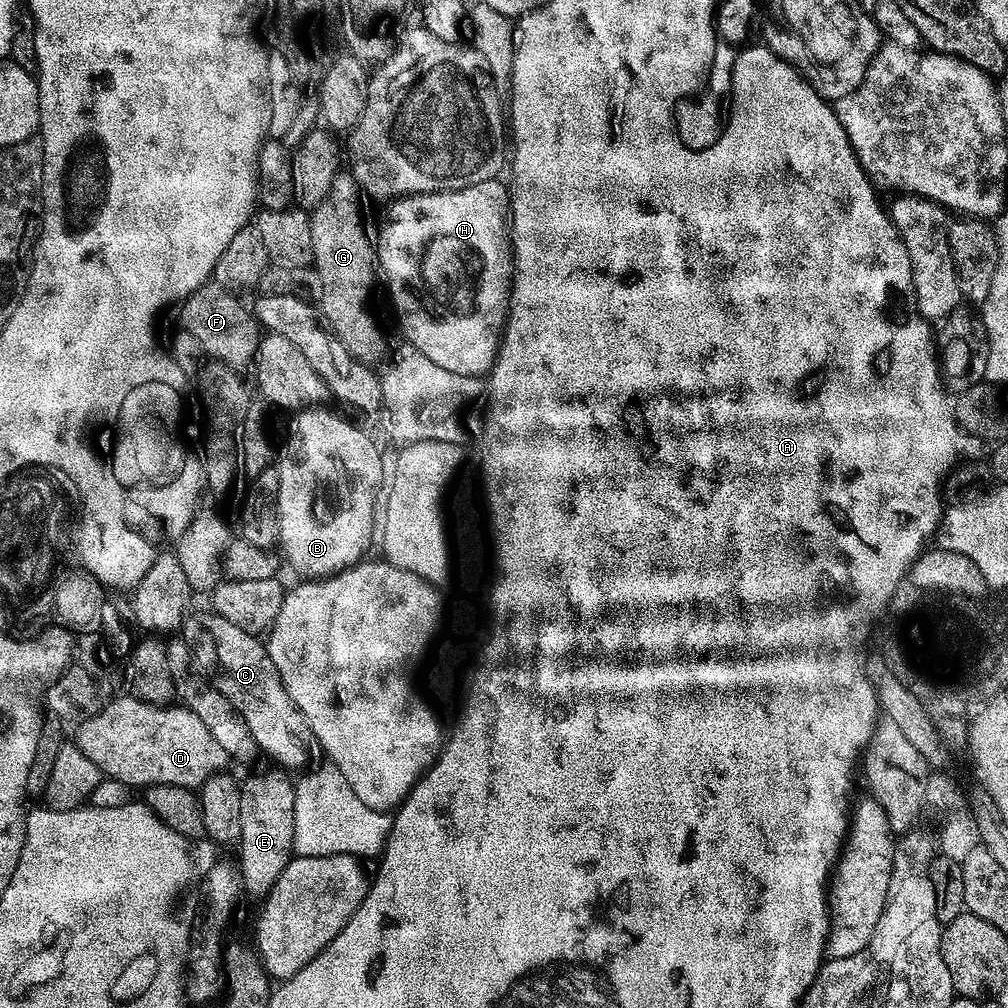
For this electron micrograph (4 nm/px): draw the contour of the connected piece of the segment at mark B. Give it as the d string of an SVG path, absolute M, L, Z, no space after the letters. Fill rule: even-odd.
M320 406L295 413L288 428L288 445L278 456L278 514L281 520L279 547L304 578L329 578L344 573L365 559L372 535L377 535L376 518L372 514L373 492L380 480L380 462L376 455L382 450L360 428Z

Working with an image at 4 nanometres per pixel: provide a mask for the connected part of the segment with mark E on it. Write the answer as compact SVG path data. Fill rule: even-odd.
M284 770L266 772L262 776L252 776L248 781L240 784L240 797L242 798L242 818L240 819L240 860L238 859L238 875L242 881L242 888L257 898L268 895L274 882L278 882L278 874L286 870L289 860L293 859L292 839L294 838L294 798L296 797L295 783L290 779L289 773Z

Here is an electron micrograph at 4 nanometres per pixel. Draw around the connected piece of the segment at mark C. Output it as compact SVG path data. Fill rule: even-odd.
M208 614L204 620L204 632L212 639L212 656L216 659L216 669L210 672L210 679L216 689L238 710L238 714L246 722L250 734L254 738L257 749L264 752L272 760L277 760L279 767L284 770L300 768L308 760L308 755L314 749L314 737L308 728L306 718L294 706L290 694L282 686L282 678L274 666L272 659L268 657L267 643L257 633L242 630L242 626L234 626L234 622L226 622L226 618L215 614Z

